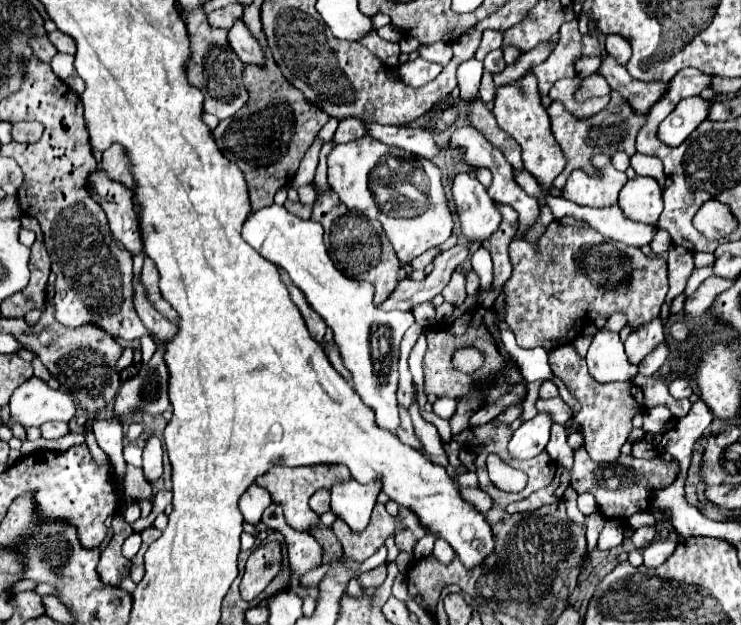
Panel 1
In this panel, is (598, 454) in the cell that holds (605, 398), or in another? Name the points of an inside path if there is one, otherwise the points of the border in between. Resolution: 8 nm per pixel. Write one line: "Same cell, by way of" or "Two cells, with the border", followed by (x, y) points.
Same cell, by way of (609, 426)

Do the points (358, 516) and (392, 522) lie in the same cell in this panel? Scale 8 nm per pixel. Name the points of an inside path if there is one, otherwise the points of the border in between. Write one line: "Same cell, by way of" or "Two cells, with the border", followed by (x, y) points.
Two cells, with the border (338, 517), (342, 518), (353, 531), (359, 532), (368, 525), (369, 517), (377, 503)

